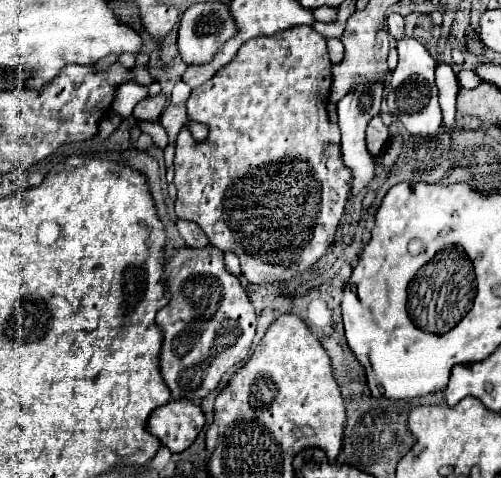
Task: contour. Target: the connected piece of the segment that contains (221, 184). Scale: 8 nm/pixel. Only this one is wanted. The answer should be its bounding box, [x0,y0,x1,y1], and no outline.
[174,25,350,285]

